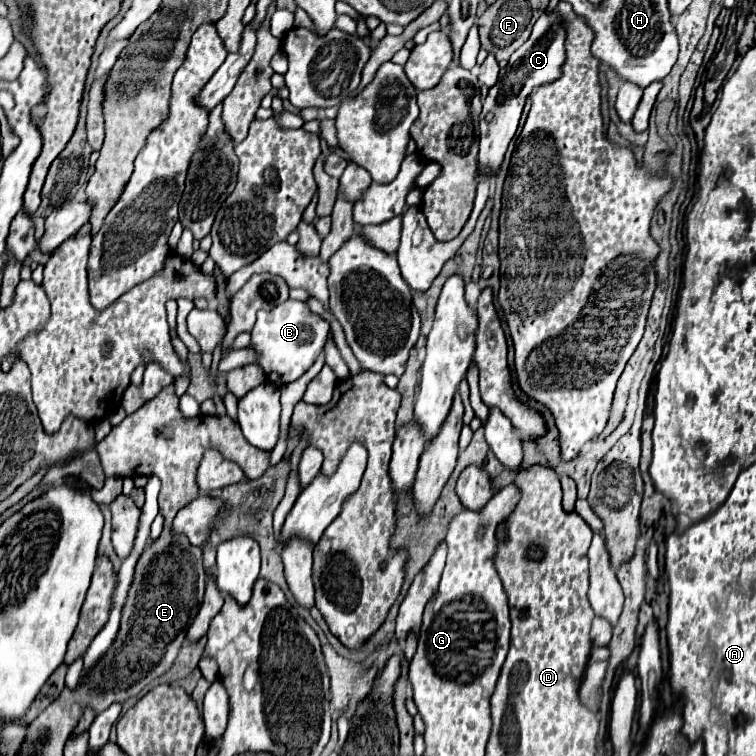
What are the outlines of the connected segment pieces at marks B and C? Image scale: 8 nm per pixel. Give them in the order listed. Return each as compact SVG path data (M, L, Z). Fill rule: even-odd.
M288 299L284 305L278 305L272 311L258 313L256 325L250 333L252 335L250 349L256 351L258 355L256 365L264 369L266 379L276 387L284 387L300 379L312 367L312 363L316 361L326 343L328 331L330 325L322 317L314 315L306 303Z
M558 11L552 13L542 13L540 19L534 23L530 39L512 53L508 65L500 69L500 77L496 85L490 89L484 109L480 115L480 173L496 173L504 153L510 145L510 141L516 135L518 123L522 109L526 105L526 99L532 95L532 91L540 85L556 81L562 75L562 65L566 61L566 51L564 51L564 41L566 41L566 27Z

